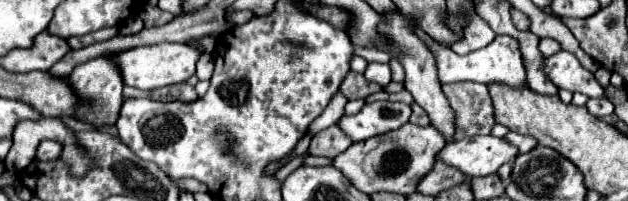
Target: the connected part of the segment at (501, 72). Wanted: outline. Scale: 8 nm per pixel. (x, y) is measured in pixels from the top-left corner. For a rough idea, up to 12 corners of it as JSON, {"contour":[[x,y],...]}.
{"contour":[[496,36],[458,56],[430,46],[442,84],[526,86],[518,42]]}

